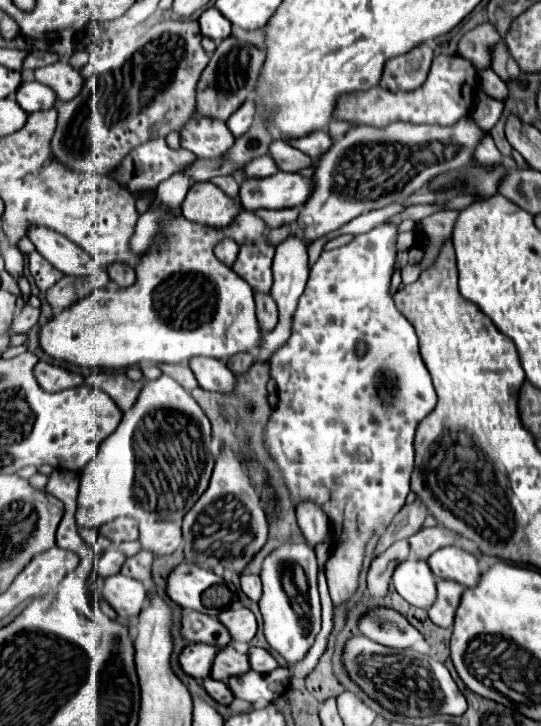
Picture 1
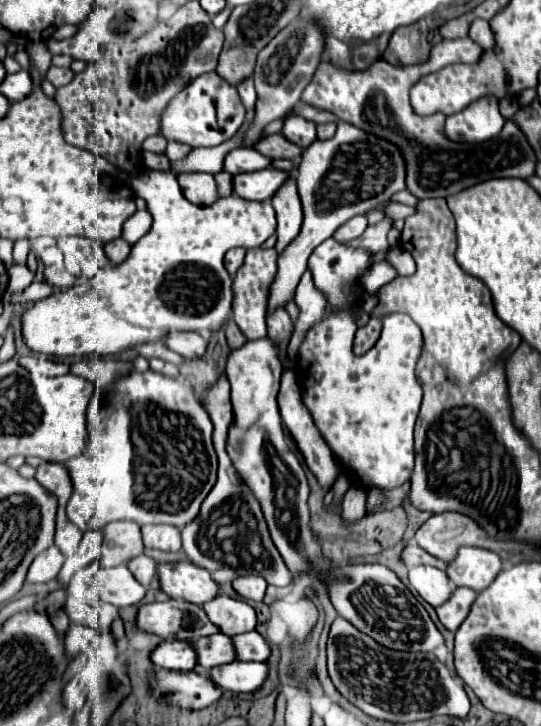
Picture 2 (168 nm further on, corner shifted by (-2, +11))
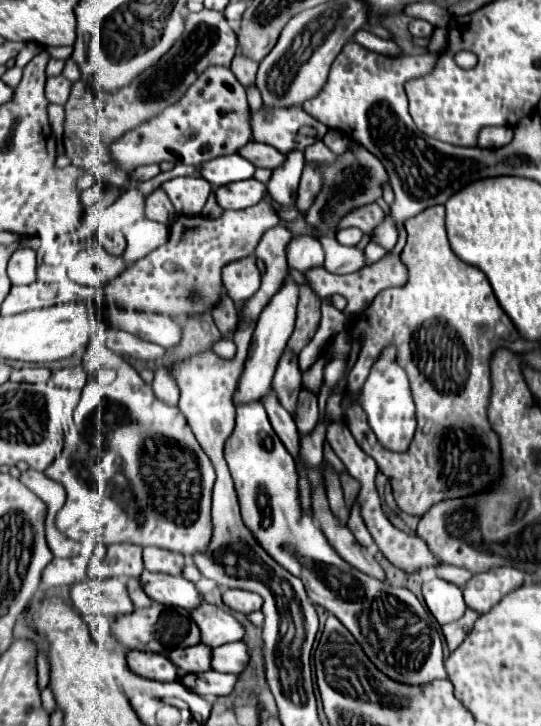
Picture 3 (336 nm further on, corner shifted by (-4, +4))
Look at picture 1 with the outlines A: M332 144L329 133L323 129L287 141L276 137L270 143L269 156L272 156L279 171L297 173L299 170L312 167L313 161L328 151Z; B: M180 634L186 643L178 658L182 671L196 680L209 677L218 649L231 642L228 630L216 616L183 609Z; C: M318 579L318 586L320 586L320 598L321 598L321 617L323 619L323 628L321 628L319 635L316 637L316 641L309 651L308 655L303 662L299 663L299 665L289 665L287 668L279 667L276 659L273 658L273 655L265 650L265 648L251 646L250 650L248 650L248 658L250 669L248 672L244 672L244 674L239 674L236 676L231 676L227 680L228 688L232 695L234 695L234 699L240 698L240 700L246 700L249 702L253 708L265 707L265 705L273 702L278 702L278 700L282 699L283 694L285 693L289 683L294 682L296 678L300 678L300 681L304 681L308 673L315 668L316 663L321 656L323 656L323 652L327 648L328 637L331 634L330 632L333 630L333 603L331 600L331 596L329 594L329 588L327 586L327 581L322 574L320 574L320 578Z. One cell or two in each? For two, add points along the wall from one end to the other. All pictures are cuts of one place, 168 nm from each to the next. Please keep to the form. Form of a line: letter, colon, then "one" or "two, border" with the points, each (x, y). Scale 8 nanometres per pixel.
A: two, border (286, 141), (293, 147), (303, 151), (313, 160)
B: two, border (186, 644), (188, 642), (198, 642), (211, 644), (218, 648)
C: two, border (278, 667), (265, 673), (251, 670)

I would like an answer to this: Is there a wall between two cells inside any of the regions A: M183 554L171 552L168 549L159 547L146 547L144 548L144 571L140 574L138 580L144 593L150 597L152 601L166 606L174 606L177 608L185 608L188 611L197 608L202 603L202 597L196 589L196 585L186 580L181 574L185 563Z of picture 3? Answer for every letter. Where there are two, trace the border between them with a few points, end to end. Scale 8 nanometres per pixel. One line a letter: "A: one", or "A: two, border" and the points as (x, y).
A: two, border (145, 569), (171, 575), (180, 574)

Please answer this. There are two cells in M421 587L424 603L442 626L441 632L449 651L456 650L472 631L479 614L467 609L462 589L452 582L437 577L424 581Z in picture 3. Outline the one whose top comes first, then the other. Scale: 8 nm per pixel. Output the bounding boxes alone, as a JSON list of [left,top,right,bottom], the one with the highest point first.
[[421,577,467,626],[441,609,479,652]]

